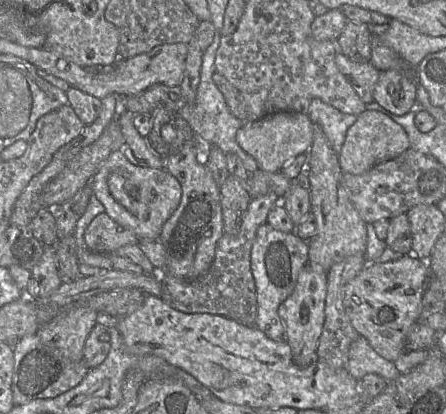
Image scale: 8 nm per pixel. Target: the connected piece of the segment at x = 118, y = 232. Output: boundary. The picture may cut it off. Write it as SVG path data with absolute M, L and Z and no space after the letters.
M105 211L90 222L84 233L89 250L111 255L122 246L137 244L138 240L131 230L118 224Z

